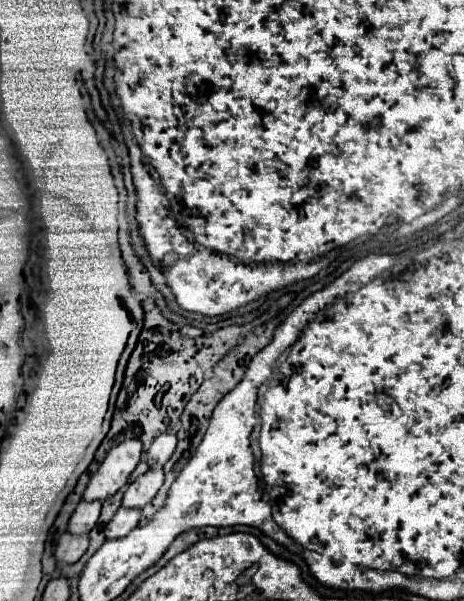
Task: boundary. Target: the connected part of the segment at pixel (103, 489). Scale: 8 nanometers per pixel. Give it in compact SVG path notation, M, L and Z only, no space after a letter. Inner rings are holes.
M123 440L123 444L113 446L99 470L91 476L91 482L83 494L83 500L105 500L125 486L129 474L135 470L141 458L141 440Z

